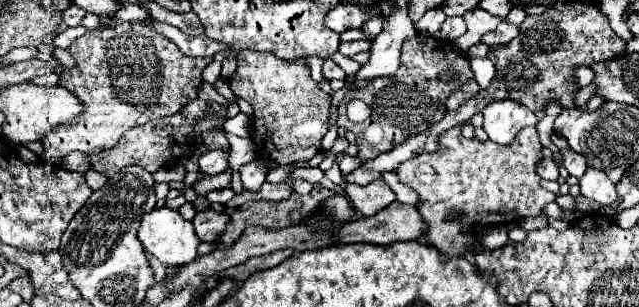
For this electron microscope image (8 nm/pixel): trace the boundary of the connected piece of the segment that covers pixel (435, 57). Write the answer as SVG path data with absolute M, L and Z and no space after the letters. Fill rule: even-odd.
M416 33L414 37L408 37L402 43L402 63L396 75L378 77L362 91L352 91L344 97L342 105L338 107L338 129L352 131L356 135L358 143L356 157L360 161L370 161L376 155L404 143L408 137L424 133L426 129L430 129L430 125L438 123L446 115L444 103L448 95L456 91L456 85L438 81L438 73L442 69L462 71L464 81L474 77L468 59L464 57L464 53L458 53L458 49L454 49L454 43ZM352 99L362 99L372 109L372 115L364 123L350 123L346 119L346 103Z

